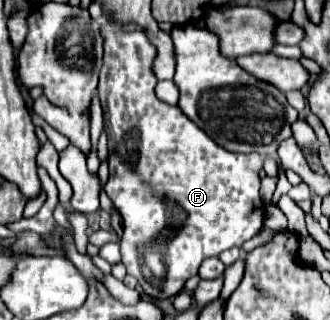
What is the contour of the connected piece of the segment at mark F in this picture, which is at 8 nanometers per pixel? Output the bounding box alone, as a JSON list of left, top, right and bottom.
[97,22,265,300]

